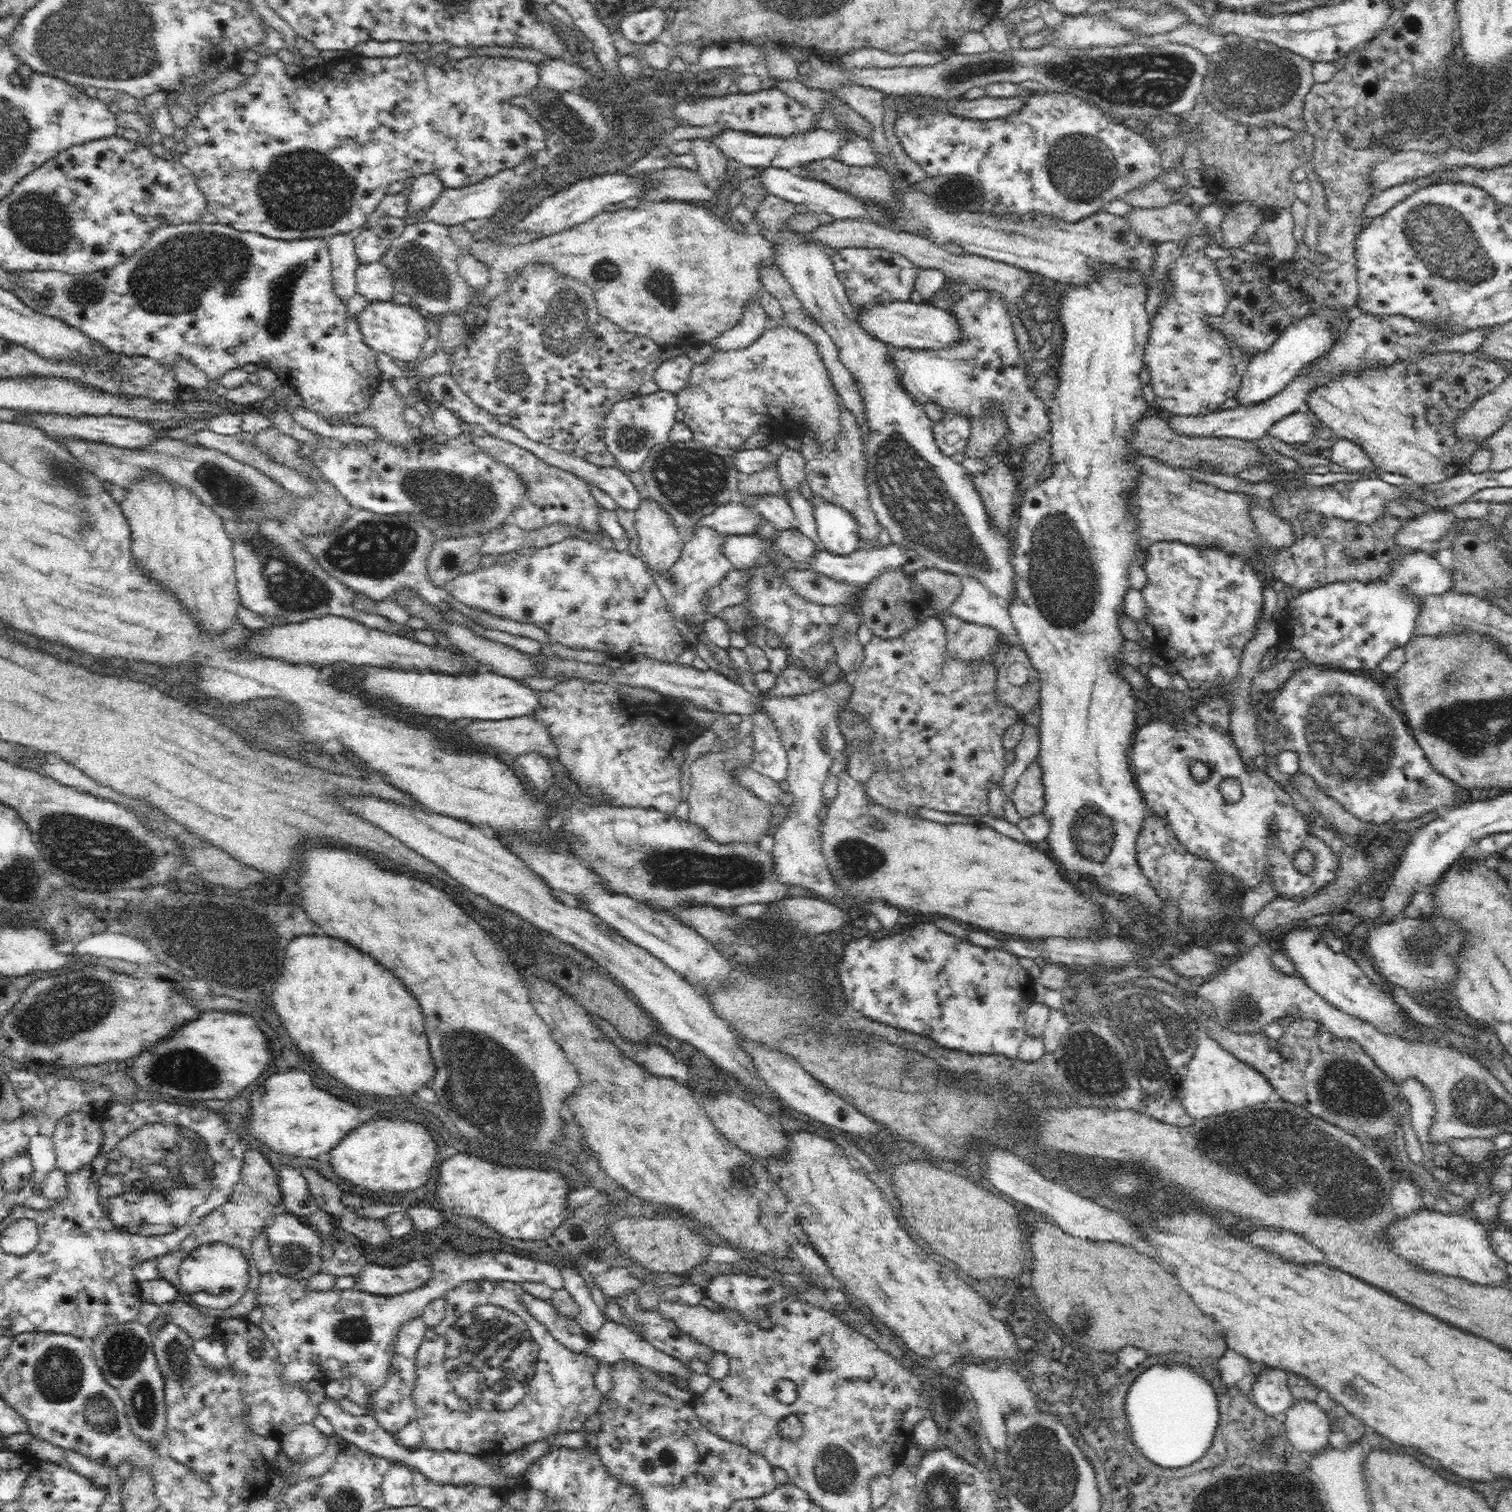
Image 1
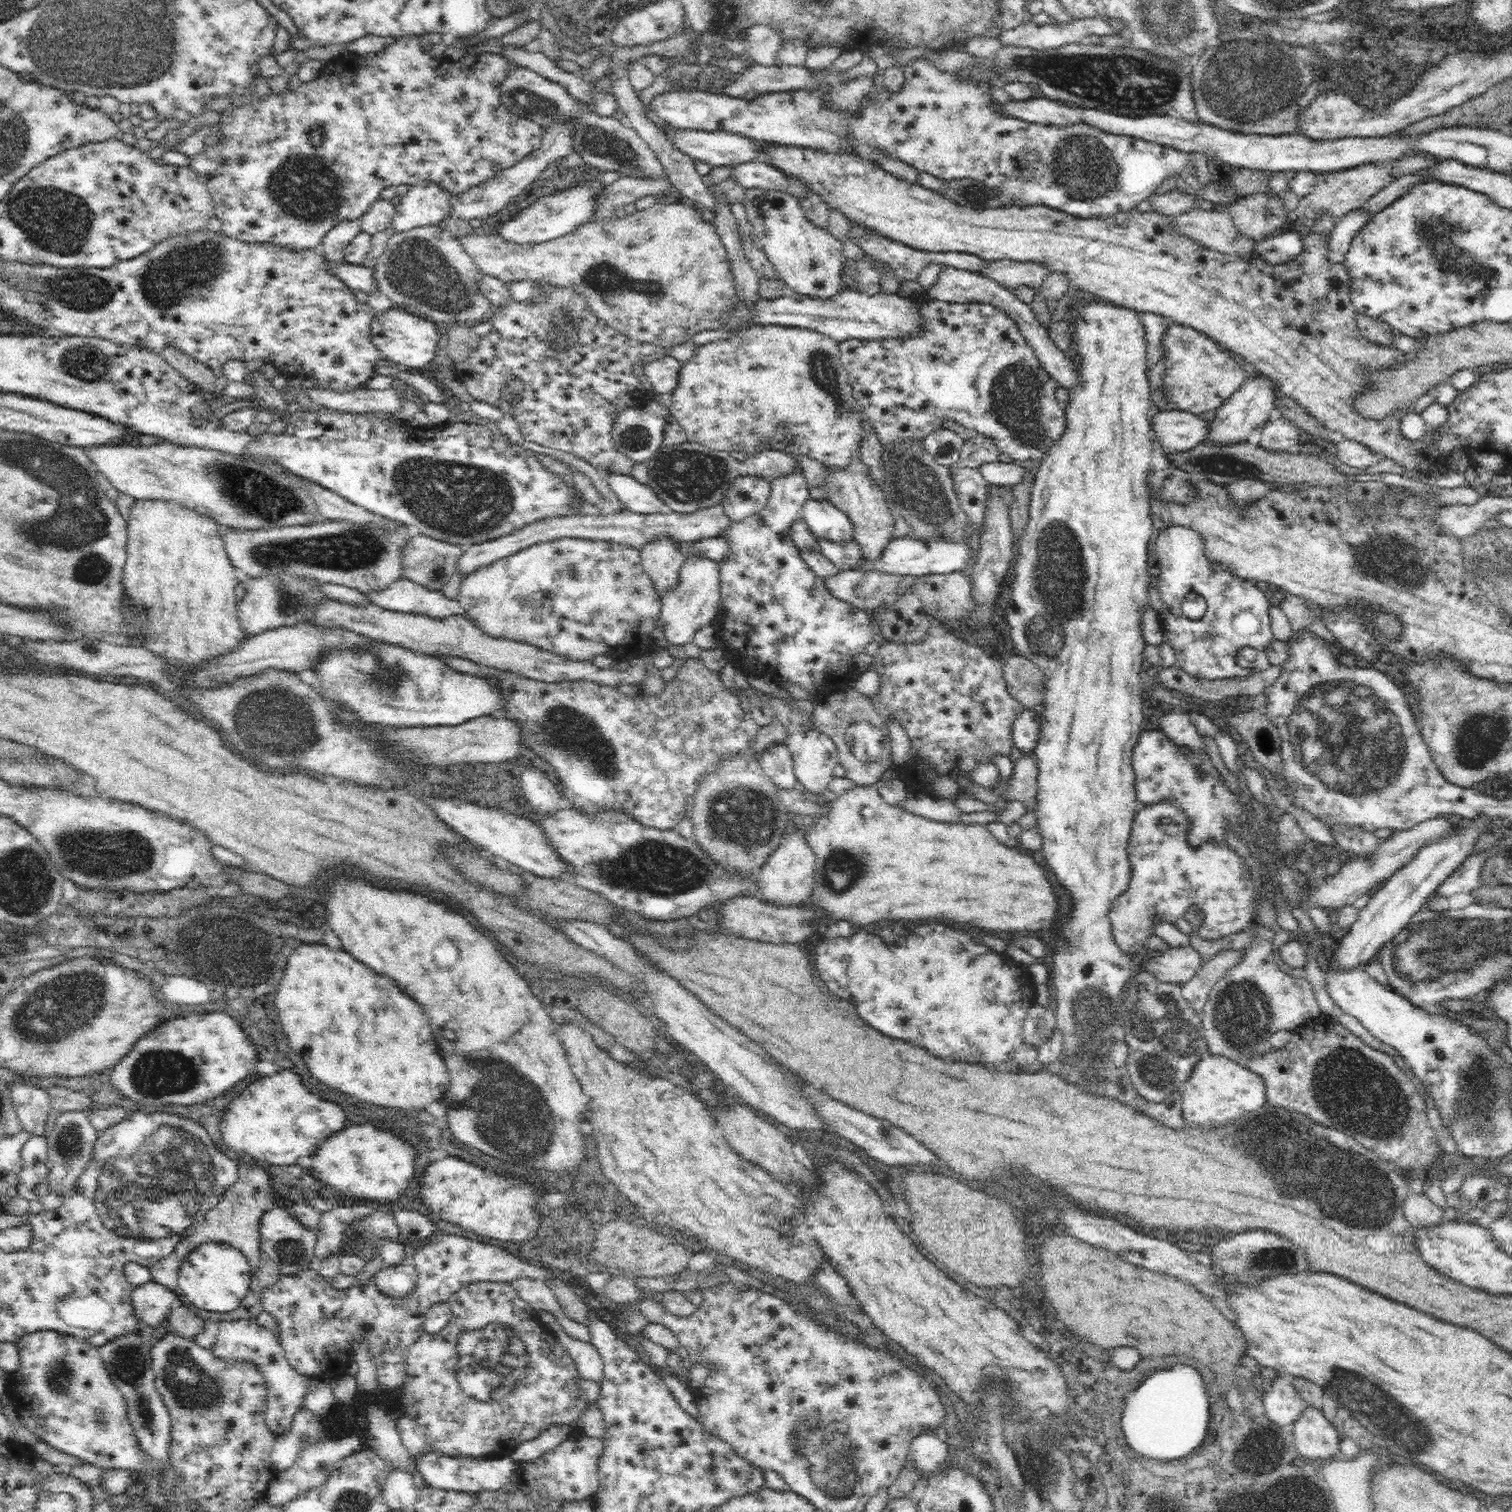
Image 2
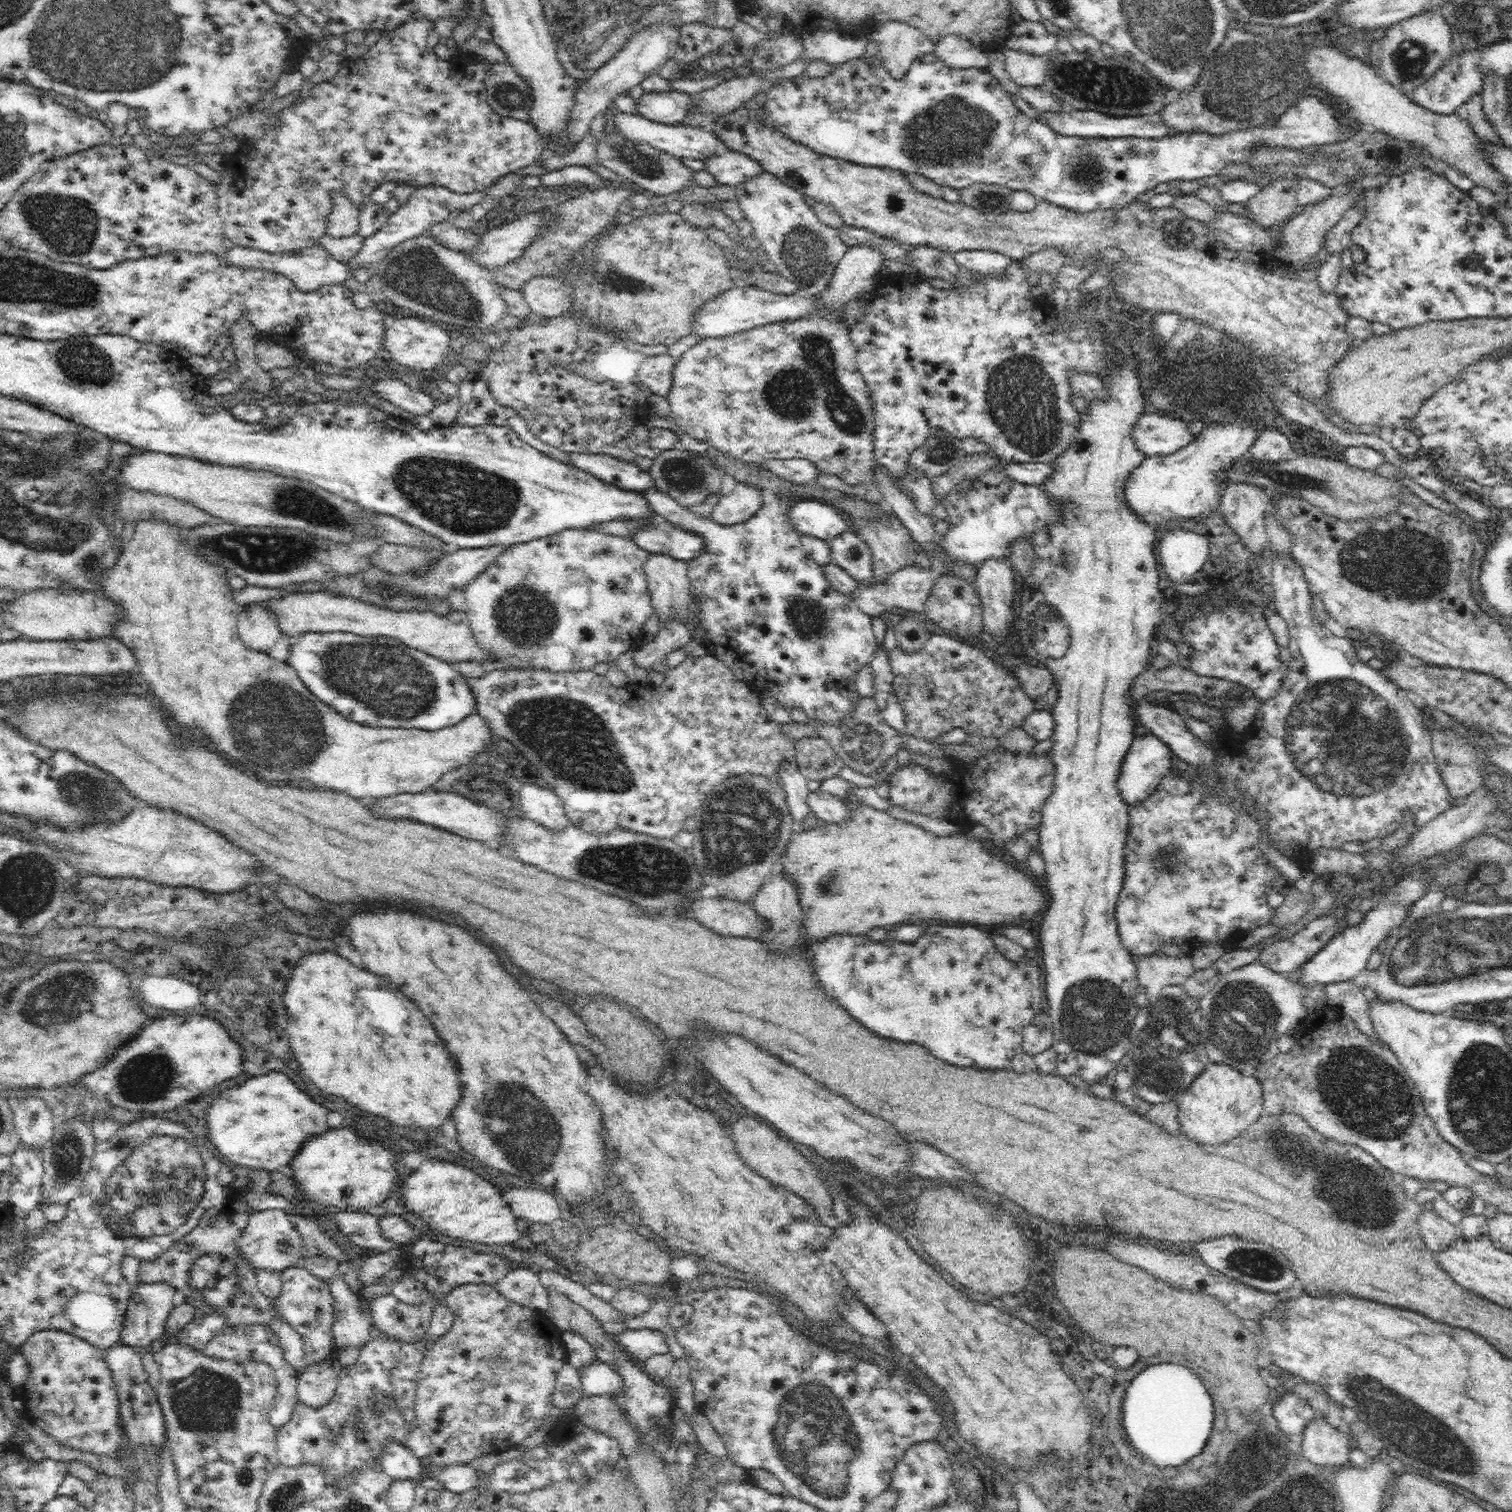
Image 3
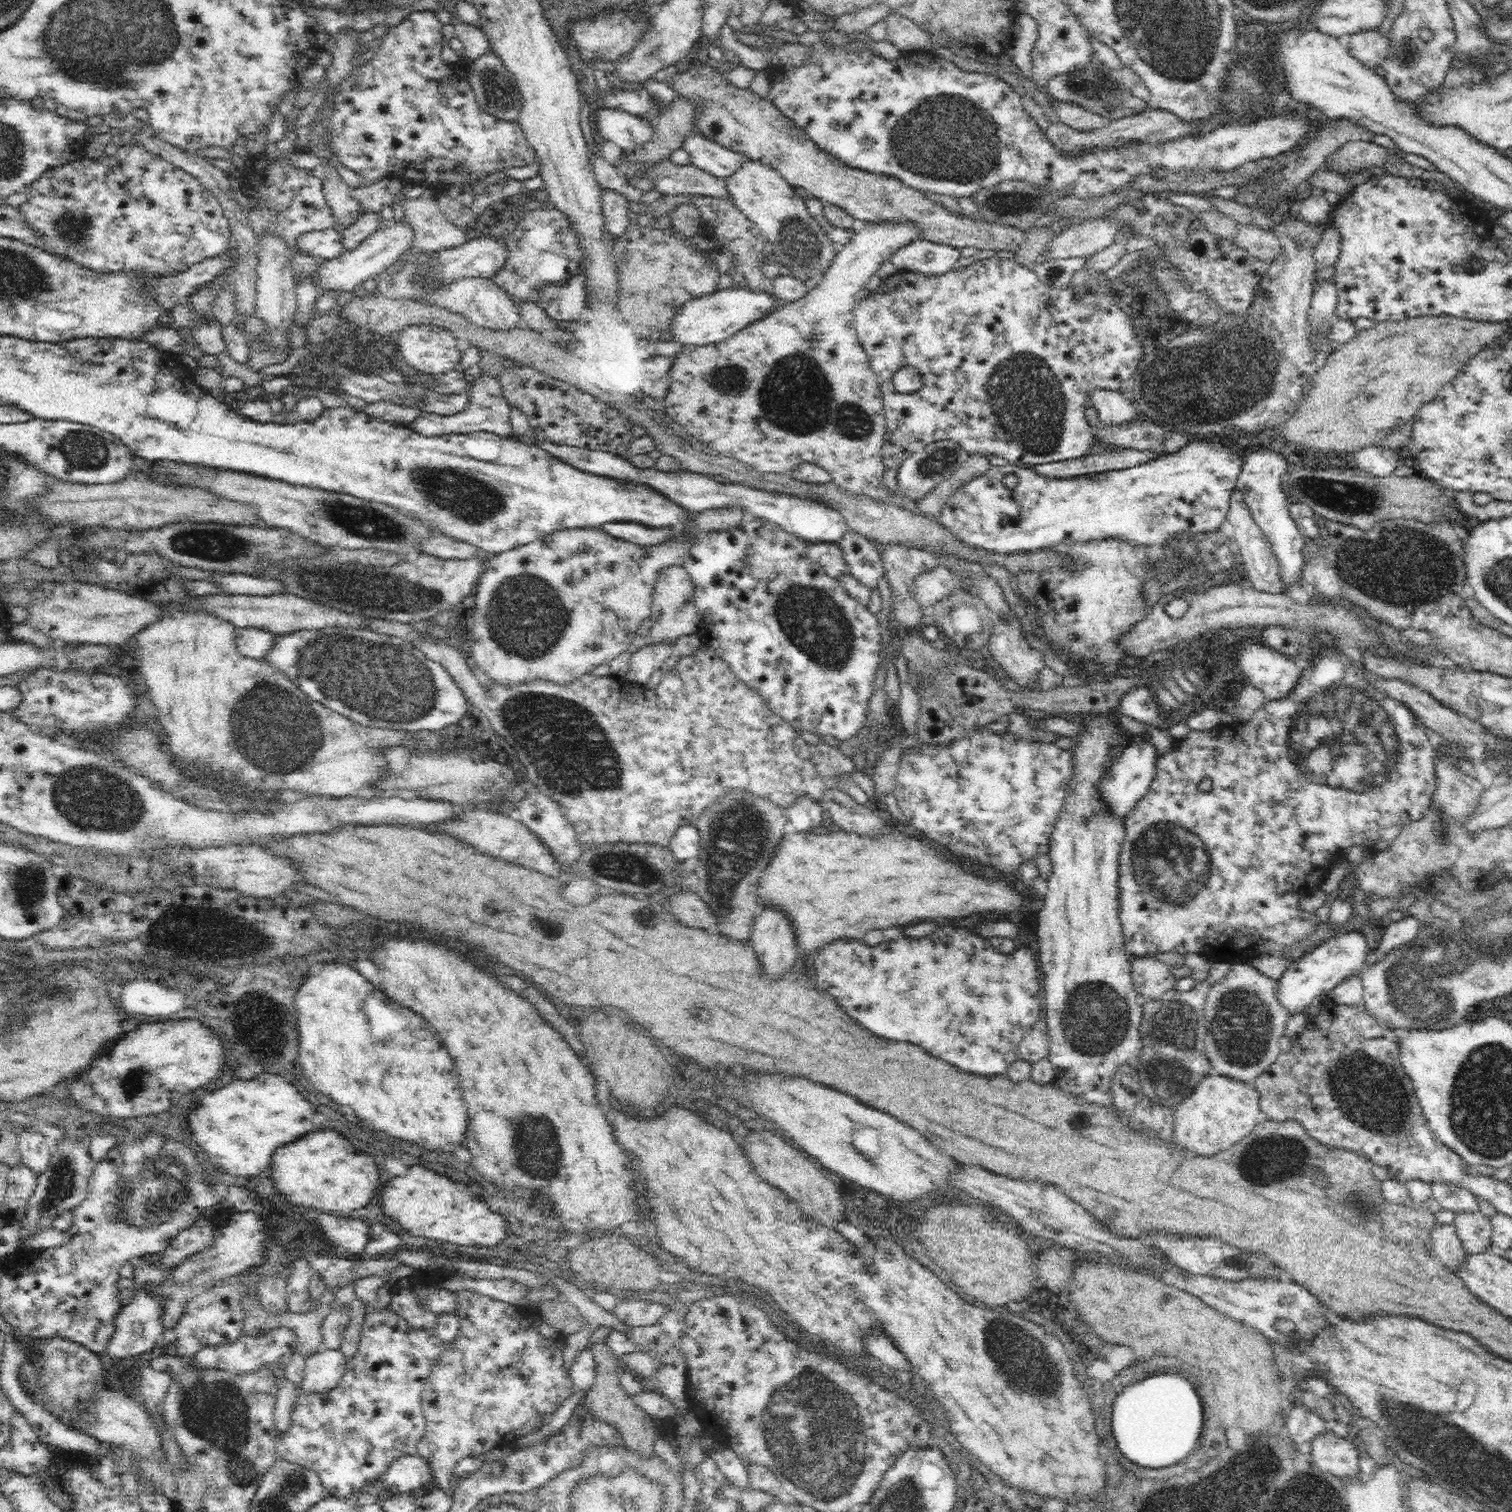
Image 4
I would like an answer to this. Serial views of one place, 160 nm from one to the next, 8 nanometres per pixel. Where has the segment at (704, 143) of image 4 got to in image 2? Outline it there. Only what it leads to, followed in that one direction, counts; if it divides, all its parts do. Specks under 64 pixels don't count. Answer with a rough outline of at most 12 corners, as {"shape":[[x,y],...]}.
{"shape":[[761,158],[734,164],[730,180],[743,189],[789,190],[802,185]]}

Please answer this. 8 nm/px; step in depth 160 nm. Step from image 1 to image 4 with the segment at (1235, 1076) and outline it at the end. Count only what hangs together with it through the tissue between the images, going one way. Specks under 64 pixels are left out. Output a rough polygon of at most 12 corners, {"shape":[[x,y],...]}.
{"shape":[[1210,1074],[1174,1116],[1174,1142],[1214,1156],[1261,1119],[1258,1092]]}

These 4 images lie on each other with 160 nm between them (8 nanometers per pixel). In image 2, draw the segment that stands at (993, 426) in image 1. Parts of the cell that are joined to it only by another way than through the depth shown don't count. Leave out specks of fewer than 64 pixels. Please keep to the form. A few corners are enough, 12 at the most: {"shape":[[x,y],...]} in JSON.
{"shape":[[977,434],[965,441],[950,479],[963,468],[998,461],[994,443]]}

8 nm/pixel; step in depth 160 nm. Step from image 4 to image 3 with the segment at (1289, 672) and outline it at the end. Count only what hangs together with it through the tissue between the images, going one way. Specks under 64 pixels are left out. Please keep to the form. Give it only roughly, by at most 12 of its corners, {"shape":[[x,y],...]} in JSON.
{"shape":[[1209,605],[1180,622],[1200,676],[1262,702],[1289,667],[1256,608]]}

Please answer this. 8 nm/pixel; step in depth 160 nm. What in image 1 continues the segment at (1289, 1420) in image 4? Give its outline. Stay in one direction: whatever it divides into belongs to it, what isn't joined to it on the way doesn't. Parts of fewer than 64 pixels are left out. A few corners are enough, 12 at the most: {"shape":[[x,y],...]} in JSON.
{"shape":[[1265,1367],[1256,1404],[1275,1420],[1295,1404],[1288,1372]]}

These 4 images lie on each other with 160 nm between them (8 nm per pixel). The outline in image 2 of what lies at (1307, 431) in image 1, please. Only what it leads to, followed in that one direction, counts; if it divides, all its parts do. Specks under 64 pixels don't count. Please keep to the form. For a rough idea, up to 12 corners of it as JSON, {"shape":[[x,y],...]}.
{"shape":[[1282,417],[1265,422],[1258,446],[1291,452],[1299,429]]}

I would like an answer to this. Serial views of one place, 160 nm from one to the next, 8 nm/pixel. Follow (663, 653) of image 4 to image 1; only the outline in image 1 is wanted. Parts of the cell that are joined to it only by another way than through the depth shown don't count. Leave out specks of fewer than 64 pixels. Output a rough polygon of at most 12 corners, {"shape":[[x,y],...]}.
{"shape":[[696,529],[670,572],[654,575],[685,649],[714,617],[710,592],[732,563]]}

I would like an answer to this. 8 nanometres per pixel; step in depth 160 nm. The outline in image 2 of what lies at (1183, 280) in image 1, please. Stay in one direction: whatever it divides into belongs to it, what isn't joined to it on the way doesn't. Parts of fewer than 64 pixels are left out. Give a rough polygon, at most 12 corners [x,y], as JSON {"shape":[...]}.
{"shape":[[1171,322],[1167,396],[1182,411],[1216,410],[1247,380],[1219,344]]}

